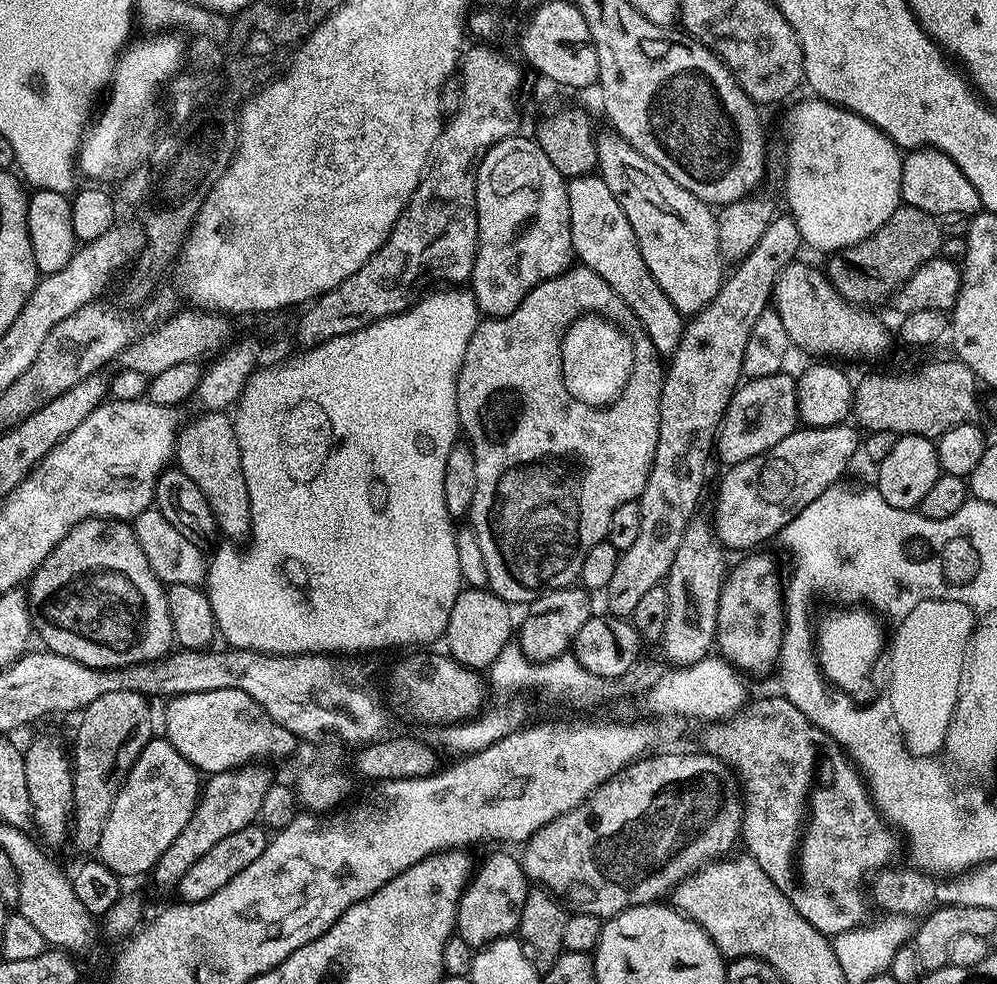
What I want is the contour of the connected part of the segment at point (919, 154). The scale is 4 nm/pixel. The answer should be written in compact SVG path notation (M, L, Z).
M918 148L903 157L902 178L900 179L900 199L926 214L937 218L944 216L971 217L981 211L978 190L966 182L966 174L954 166L954 162L937 148Z

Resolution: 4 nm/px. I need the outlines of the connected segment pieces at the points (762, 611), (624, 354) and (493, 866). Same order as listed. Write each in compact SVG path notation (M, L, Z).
M748 554L736 569L727 573L724 589L718 602L718 622L716 623L715 647L719 655L727 660L733 668L748 672L762 672L780 659L780 647L784 637L784 601L782 584L776 577L775 568L762 556Z
M585 314L564 332L560 345L560 369L571 396L592 407L613 405L624 393L633 372L635 341L618 328L617 323L599 314Z
M511 851L493 852L496 853L486 857L473 871L456 906L455 935L460 936L462 942L466 942L474 950L492 944L503 936L512 936L519 929L522 906L526 906L526 894L530 890L530 881L524 872L523 863L508 853Z

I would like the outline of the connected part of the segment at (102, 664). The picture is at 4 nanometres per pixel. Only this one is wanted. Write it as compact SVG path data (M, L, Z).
M93 518L75 524L66 534L66 538L58 542L56 549L37 568L35 576L30 581L30 587L32 590L28 590L26 595L30 603L34 632L38 640L40 636L41 642L44 643L41 645L49 652L65 656L82 666L91 668L129 669L133 665L160 662L173 651L174 637L168 613L168 594L165 585L161 584L160 579L154 574L154 570L150 570L150 562L146 562L146 554L142 554L142 546L138 546L138 538L132 530L131 523L111 518Z

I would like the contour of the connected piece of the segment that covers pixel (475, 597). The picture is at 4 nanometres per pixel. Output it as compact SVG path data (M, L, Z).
M465 587L457 591L456 601L448 615L447 655L461 664L463 668L487 670L502 654L502 650L514 636L513 609L502 599L485 588Z

